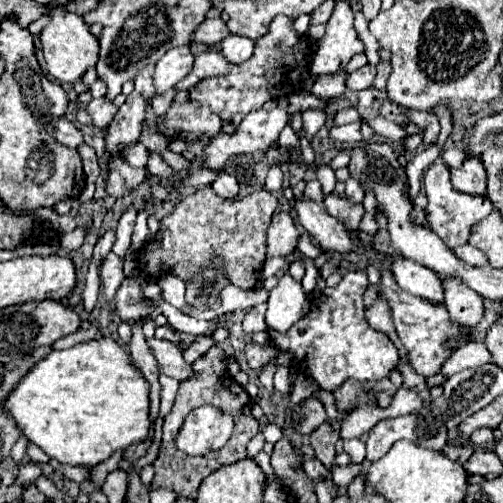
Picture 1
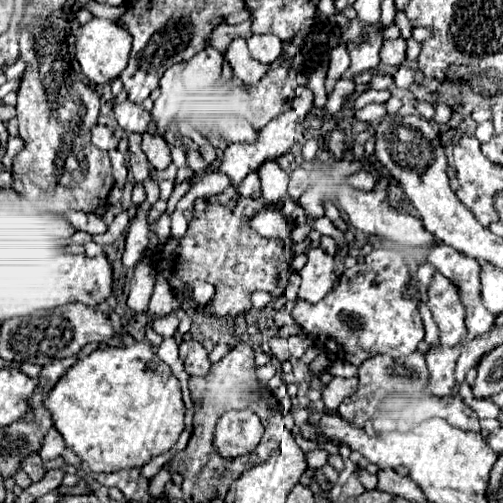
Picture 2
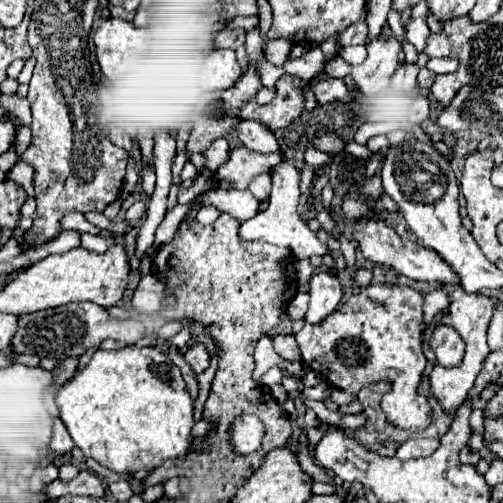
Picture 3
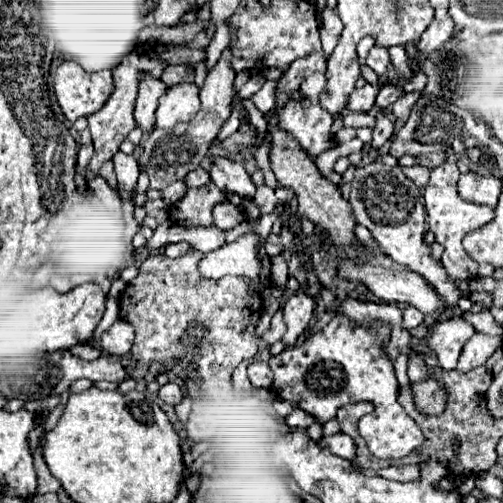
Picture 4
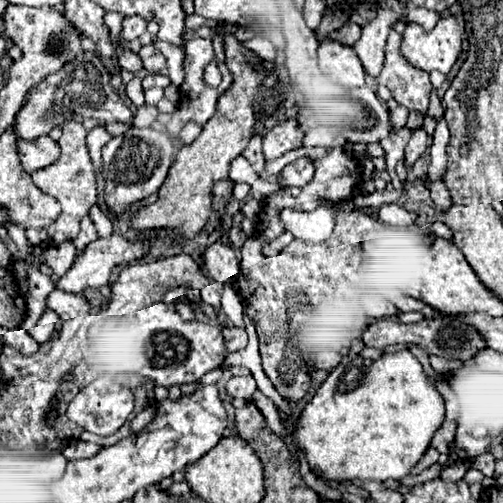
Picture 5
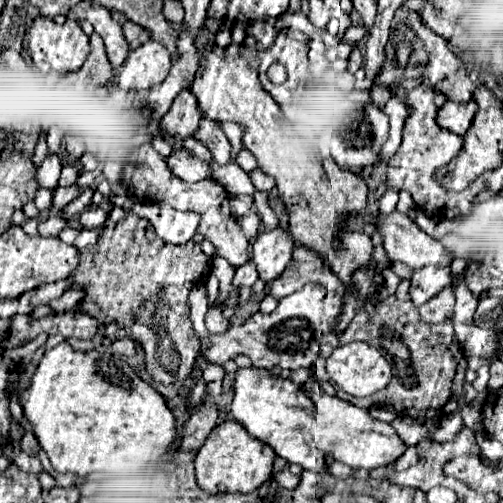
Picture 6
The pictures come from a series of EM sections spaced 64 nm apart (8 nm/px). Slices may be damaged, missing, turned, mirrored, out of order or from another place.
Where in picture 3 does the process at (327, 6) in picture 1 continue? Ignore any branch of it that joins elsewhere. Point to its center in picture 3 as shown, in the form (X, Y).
(357, 35)

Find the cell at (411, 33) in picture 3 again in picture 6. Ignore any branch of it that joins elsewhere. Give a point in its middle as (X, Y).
(367, 5)

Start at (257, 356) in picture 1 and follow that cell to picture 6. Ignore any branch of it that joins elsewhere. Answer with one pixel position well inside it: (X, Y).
(215, 322)

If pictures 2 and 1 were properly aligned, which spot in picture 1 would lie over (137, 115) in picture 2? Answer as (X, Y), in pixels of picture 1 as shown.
(109, 113)

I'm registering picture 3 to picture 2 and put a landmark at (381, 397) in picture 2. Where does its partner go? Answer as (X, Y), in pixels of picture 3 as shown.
(382, 427)

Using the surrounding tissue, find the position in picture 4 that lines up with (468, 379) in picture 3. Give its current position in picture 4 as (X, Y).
(444, 397)

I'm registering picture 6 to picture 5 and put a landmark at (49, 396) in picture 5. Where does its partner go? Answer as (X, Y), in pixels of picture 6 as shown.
(408, 357)

